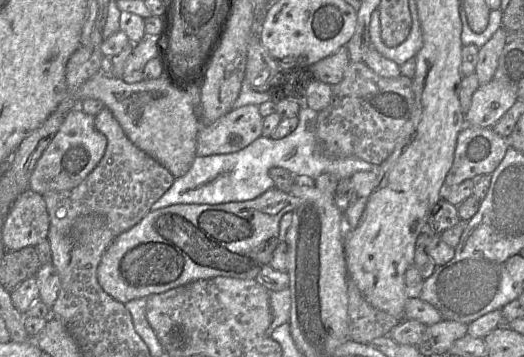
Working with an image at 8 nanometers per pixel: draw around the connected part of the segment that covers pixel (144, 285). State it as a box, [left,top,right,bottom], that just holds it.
[97,187,300,302]

